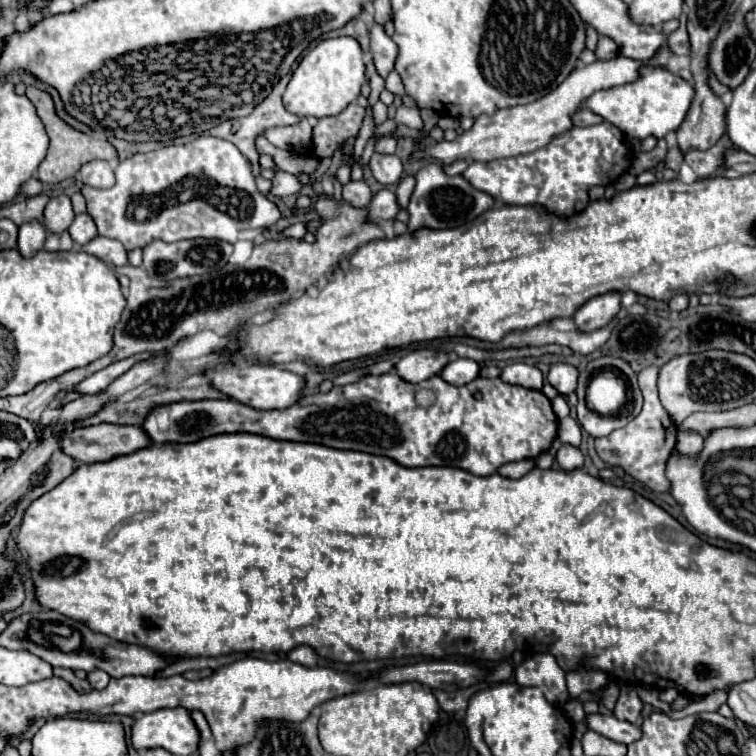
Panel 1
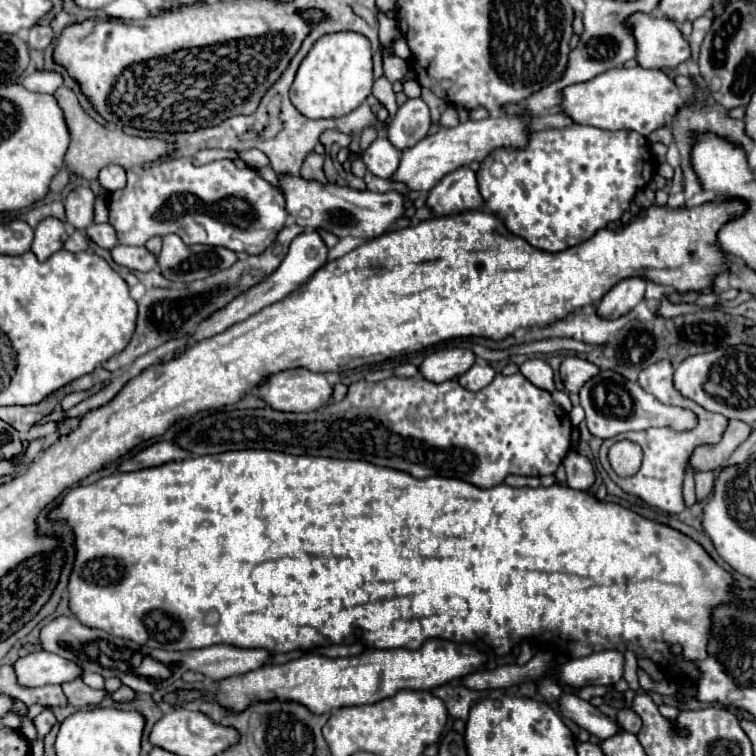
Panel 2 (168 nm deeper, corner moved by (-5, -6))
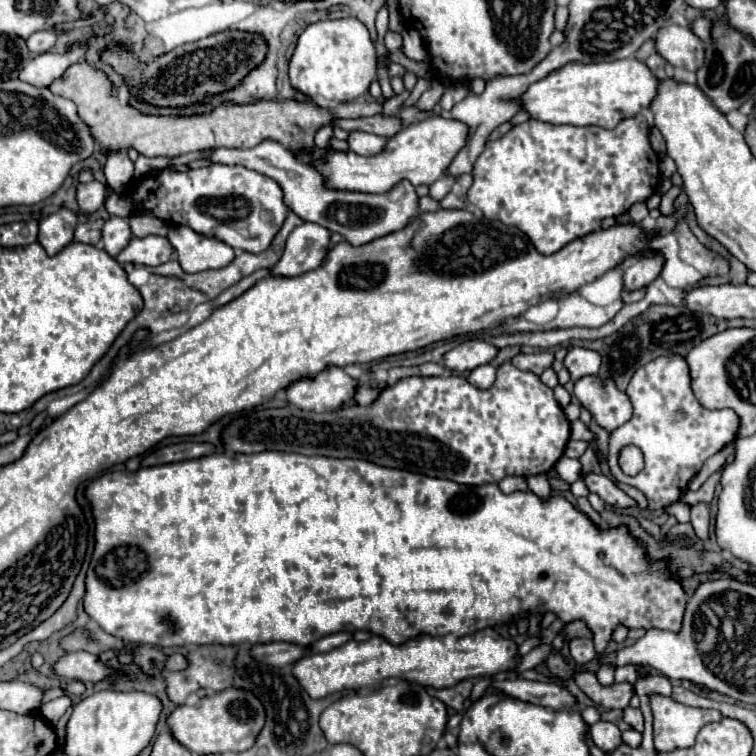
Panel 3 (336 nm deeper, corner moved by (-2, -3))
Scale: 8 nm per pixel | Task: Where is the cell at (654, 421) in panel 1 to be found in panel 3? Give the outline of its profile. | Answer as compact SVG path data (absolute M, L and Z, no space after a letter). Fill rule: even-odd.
M660 356L646 366L640 366L632 376L626 394L634 404L634 416L610 434L608 466L618 482L634 486L646 496L650 510L664 510L682 498L682 492L702 468L704 460L736 438L740 420L736 412L728 408L708 410L696 400L690 388L688 364L682 356ZM626 444L638 446L644 454L644 470L636 476L626 476L618 468L618 450Z

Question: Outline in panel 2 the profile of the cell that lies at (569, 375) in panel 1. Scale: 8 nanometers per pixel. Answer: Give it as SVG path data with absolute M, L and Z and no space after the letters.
M567 357L559 369L561 381L565 383L565 389L569 393L577 393L597 373L599 373L599 367L581 357Z

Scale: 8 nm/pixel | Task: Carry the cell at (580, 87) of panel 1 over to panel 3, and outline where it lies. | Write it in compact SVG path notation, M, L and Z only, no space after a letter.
M430 116L416 124L410 124L406 130L398 132L394 138L388 140L388 146L378 156L358 156L354 152L334 152L322 162L324 150L314 148L314 168L320 170L330 188L338 190L356 190L356 192L376 192L384 194L394 188L400 180L408 180L412 186L420 184L434 184L450 166L454 156L464 148L468 138L468 126L460 124L460 120Z

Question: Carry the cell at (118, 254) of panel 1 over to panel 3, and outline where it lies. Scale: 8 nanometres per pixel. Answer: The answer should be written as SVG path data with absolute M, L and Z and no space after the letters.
M146 236L146 238L132 238L128 242L128 248L124 248L116 260L120 264L132 262L142 266L160 266L172 258L174 250L170 242L162 236Z

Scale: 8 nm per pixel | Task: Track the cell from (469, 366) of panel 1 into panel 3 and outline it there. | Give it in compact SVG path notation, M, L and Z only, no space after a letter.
M482 364L482 366L474 368L466 380L476 388L490 388L496 380L496 368L490 364Z

